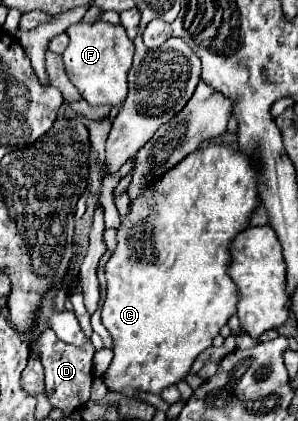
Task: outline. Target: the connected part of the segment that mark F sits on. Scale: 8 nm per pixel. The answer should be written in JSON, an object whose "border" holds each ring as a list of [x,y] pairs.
{"border":[[[106,21],[76,23],[66,31],[66,35],[70,37],[70,43],[62,53],[62,59],[70,81],[76,85],[82,97],[90,105],[120,105],[128,95],[126,77],[134,55],[134,43],[124,33],[124,27]]]}

